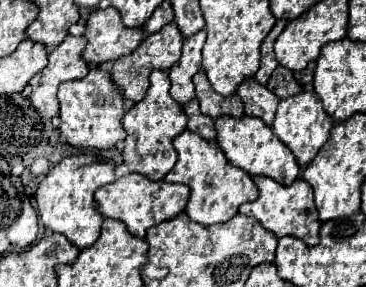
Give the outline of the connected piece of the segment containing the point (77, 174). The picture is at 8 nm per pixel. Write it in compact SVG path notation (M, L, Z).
M94 152L68 156L60 164L56 164L46 178L40 182L36 190L36 204L40 220L46 228L64 234L76 248L92 246L100 236L102 214L98 212L98 202L94 200L94 192L100 186L112 184L116 180L116 164L100 160Z

